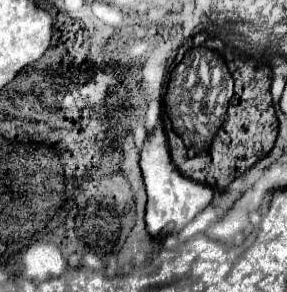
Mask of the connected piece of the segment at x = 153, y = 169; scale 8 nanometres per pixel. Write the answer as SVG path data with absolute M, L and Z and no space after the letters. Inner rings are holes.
M161 122L147 136L147 140L141 148L141 154L139 154L139 166L141 166L145 190L149 196L145 222L147 222L147 230L151 236L165 236L169 232L179 232L185 224L189 224L195 218L197 212L201 212L211 202L211 198L215 194L215 190L211 186L189 180L175 168L175 164L171 162L171 156L169 156L167 136L165 136Z

